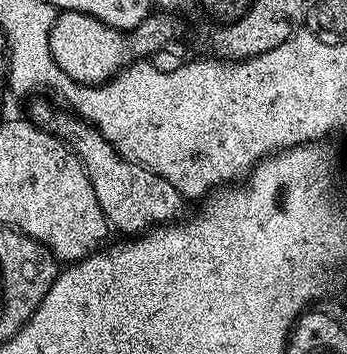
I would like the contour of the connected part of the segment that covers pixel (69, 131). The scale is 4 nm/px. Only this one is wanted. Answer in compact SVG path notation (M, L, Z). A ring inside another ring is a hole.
M35 99L31 100L31 122L51 135L57 135L82 161L90 177L90 185L94 185L94 197L98 197L102 213L115 230L117 227L118 230L125 231L125 236L136 237L151 228L173 222L181 214L179 211L186 204L185 196L174 189L174 185L170 185L166 177L150 173L150 169L146 169L141 163L123 159L114 145L110 145L110 141L102 137L100 131L71 110L59 111L56 107L50 107L46 100Z

